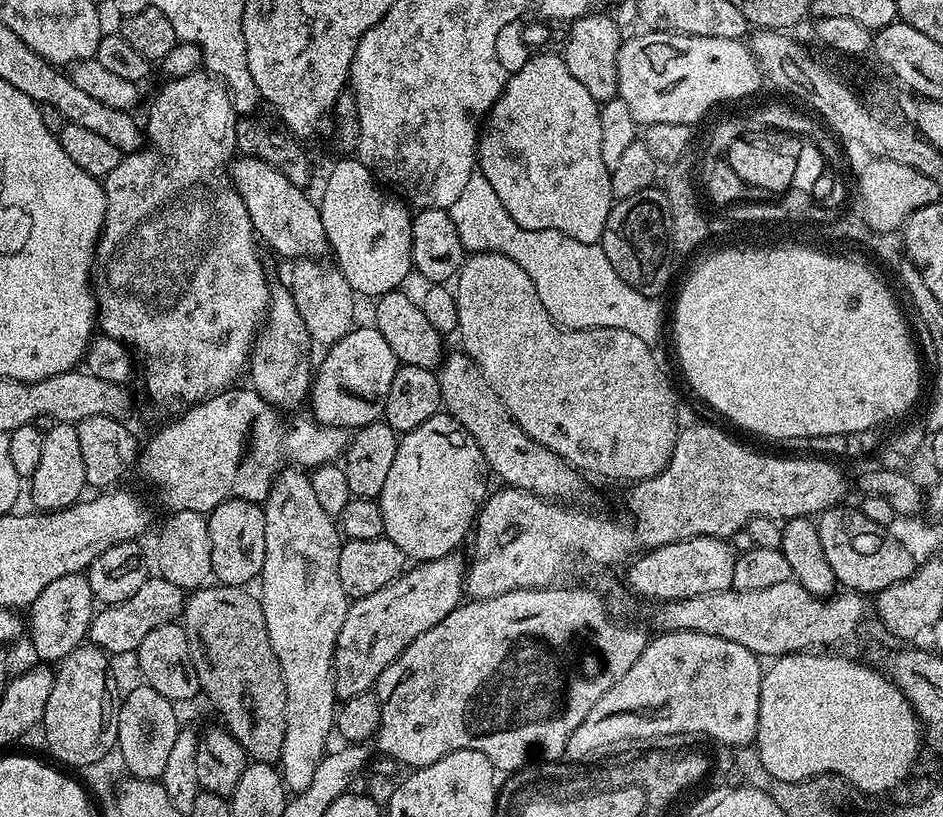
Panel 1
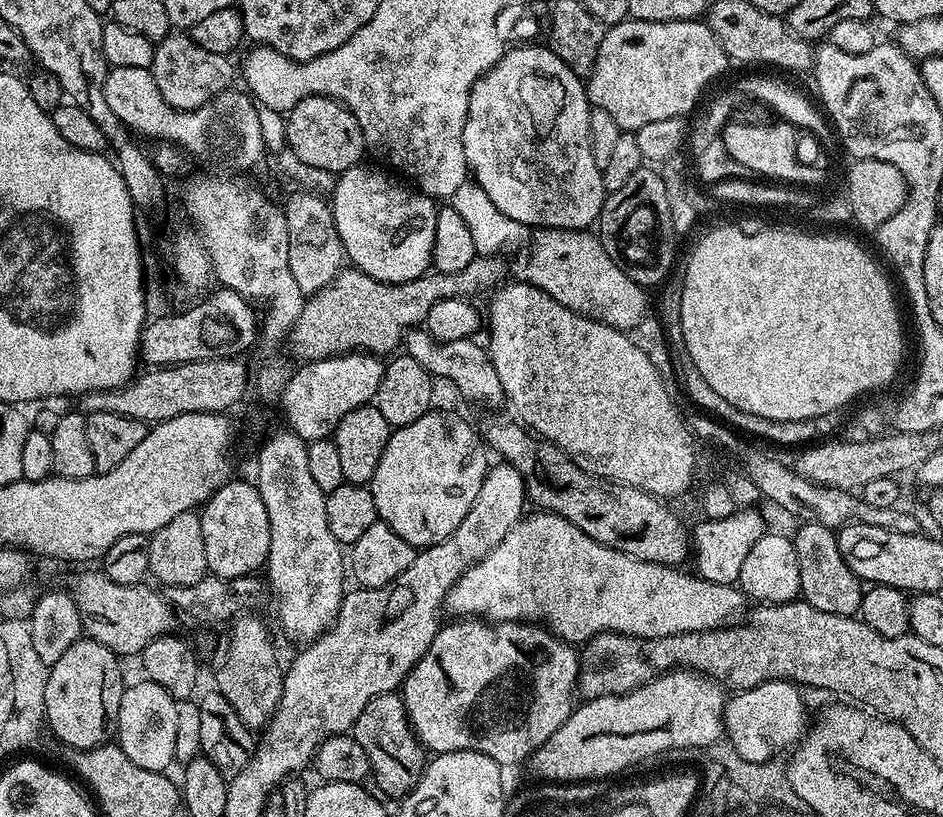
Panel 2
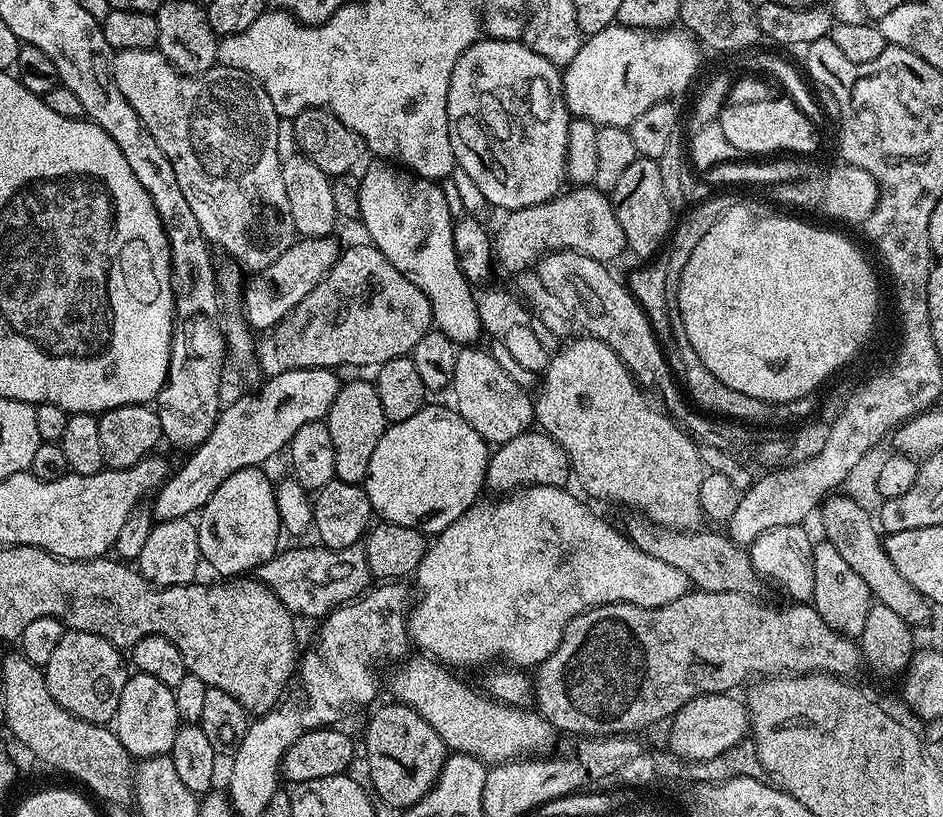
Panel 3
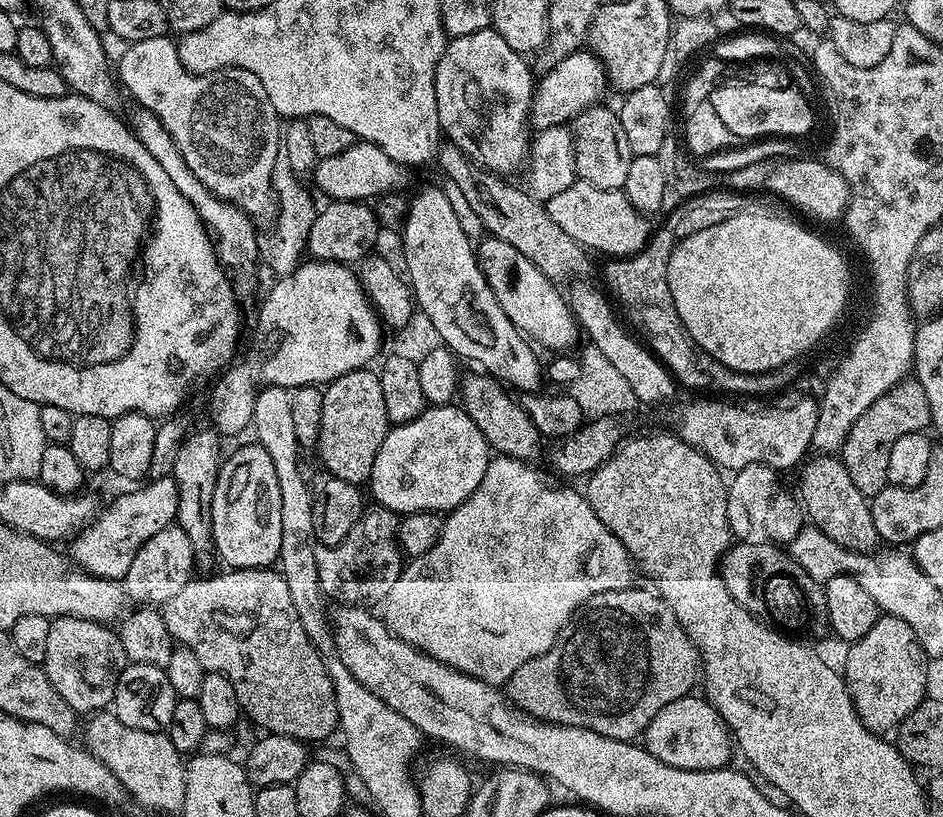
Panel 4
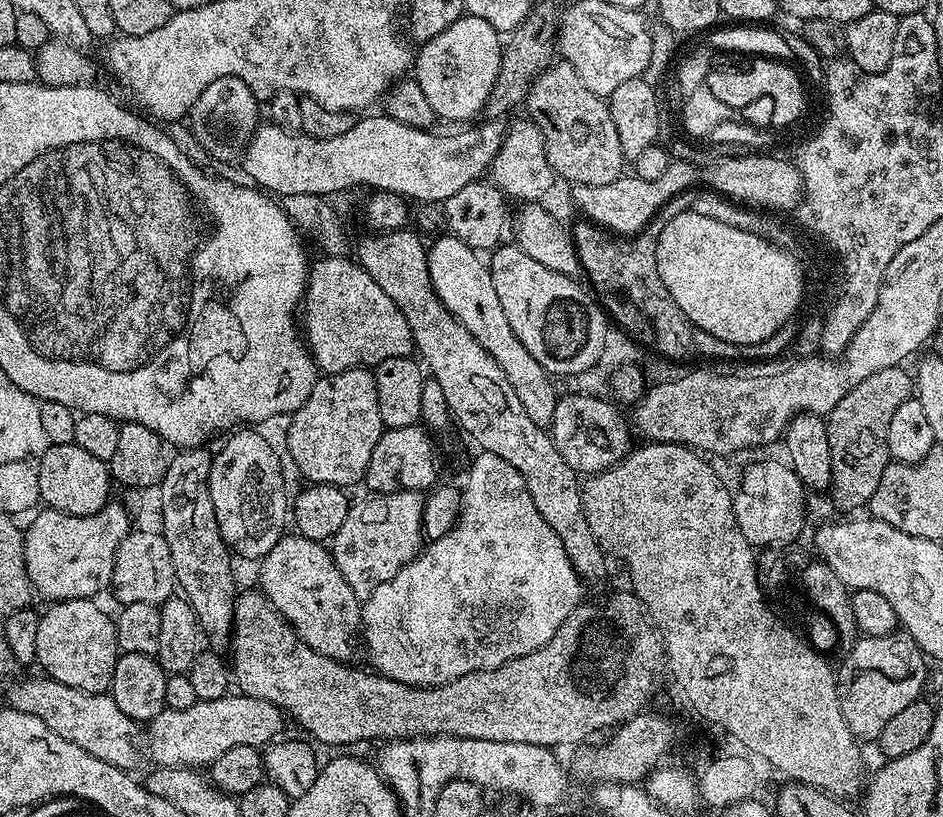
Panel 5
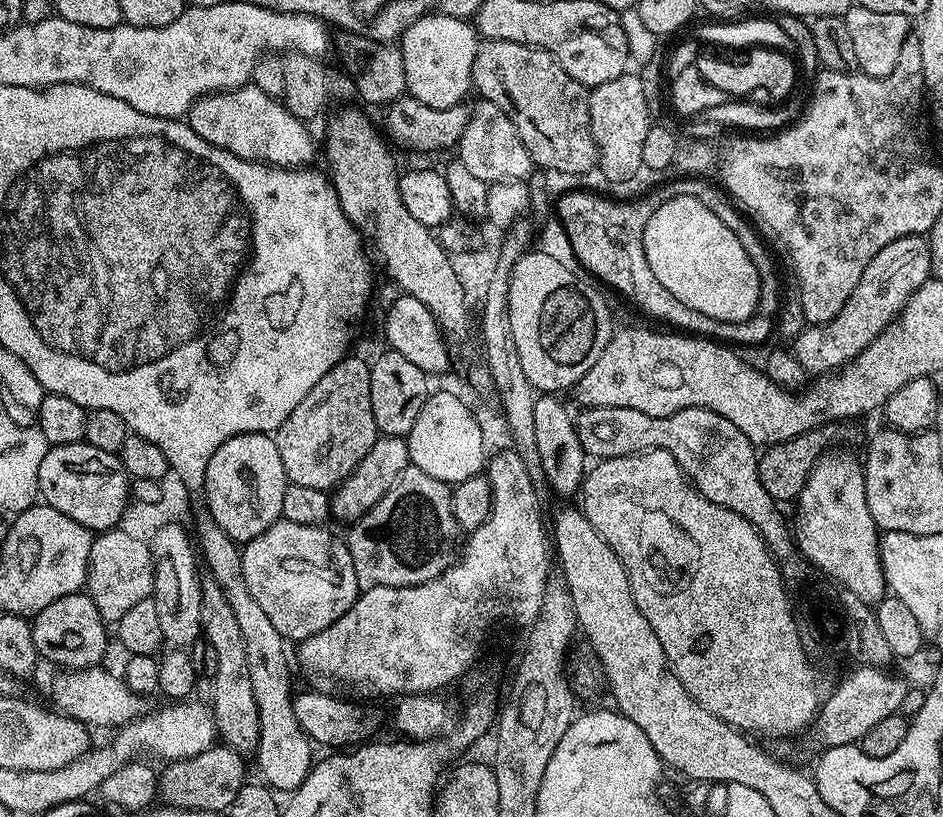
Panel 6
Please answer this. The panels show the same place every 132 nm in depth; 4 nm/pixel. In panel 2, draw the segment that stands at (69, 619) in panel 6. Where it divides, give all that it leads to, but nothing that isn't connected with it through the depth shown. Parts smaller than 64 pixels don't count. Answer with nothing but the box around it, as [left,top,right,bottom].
[44,638,126,750]

